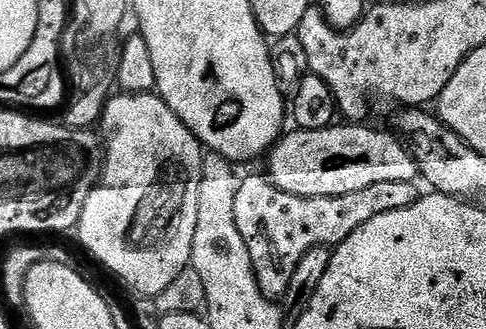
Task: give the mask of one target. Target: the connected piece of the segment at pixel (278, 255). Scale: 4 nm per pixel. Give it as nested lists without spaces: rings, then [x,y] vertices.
[[[245,175],[238,186],[238,198],[234,198],[234,222],[238,222],[238,234],[242,234],[246,250],[250,250],[250,262],[254,266],[258,290],[267,300],[283,301],[290,286],[290,278],[294,278],[294,270],[298,270],[298,262],[302,262],[310,250],[341,244],[350,238],[350,234],[354,234],[354,230],[358,230],[358,226],[366,226],[366,222],[370,222],[370,218],[378,218],[378,214],[390,214],[390,210],[406,210],[406,206],[410,206],[422,195],[421,189],[416,187],[413,182],[377,182],[375,186],[366,186],[366,190],[358,190],[358,194],[306,198],[286,194],[286,190],[274,186],[267,175]]]

